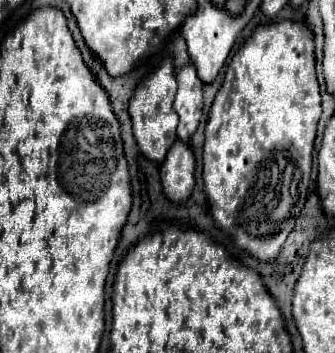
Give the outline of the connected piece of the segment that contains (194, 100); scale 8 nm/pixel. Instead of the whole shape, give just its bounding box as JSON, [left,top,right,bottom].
[174,64,204,142]

